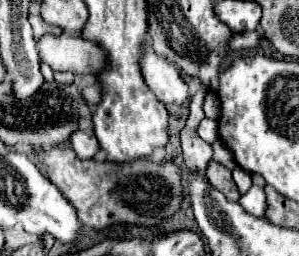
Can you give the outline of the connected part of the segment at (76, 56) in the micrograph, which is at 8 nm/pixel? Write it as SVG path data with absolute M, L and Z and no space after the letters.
M45 34L37 42L37 48L41 60L53 70L99 76L99 72L107 68L107 52L97 42L81 36Z

